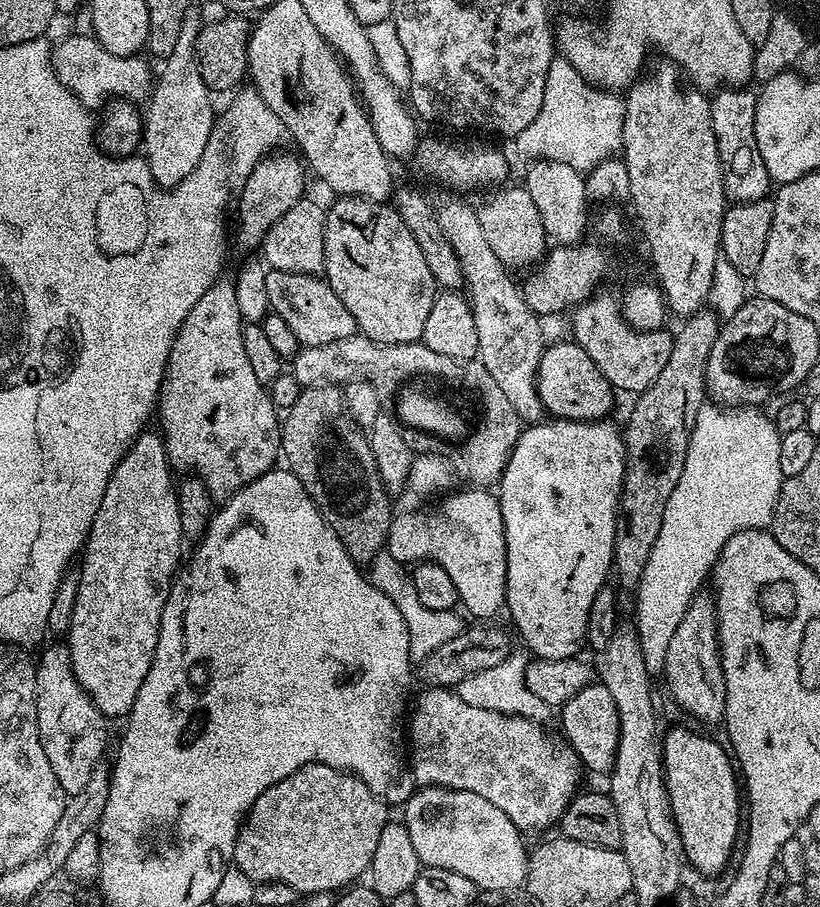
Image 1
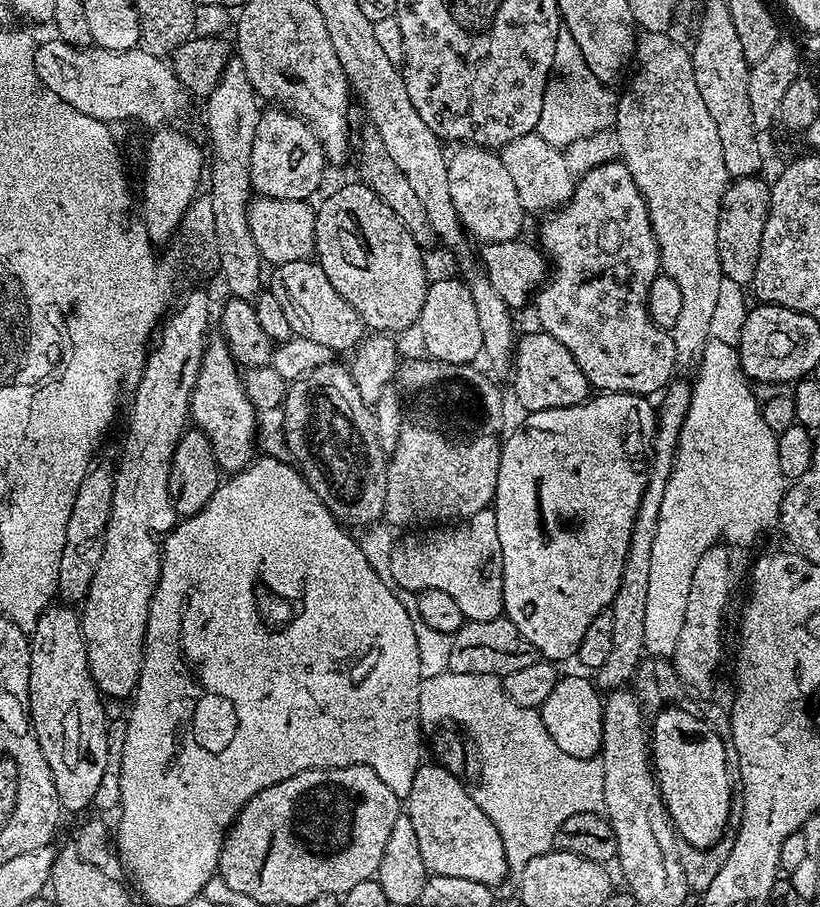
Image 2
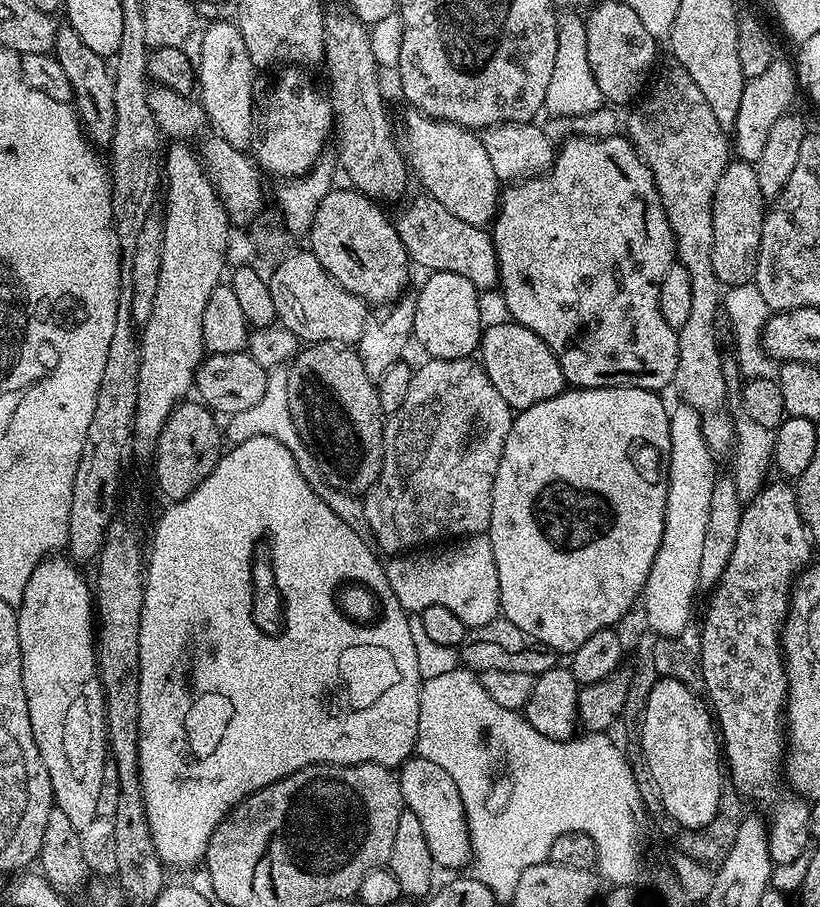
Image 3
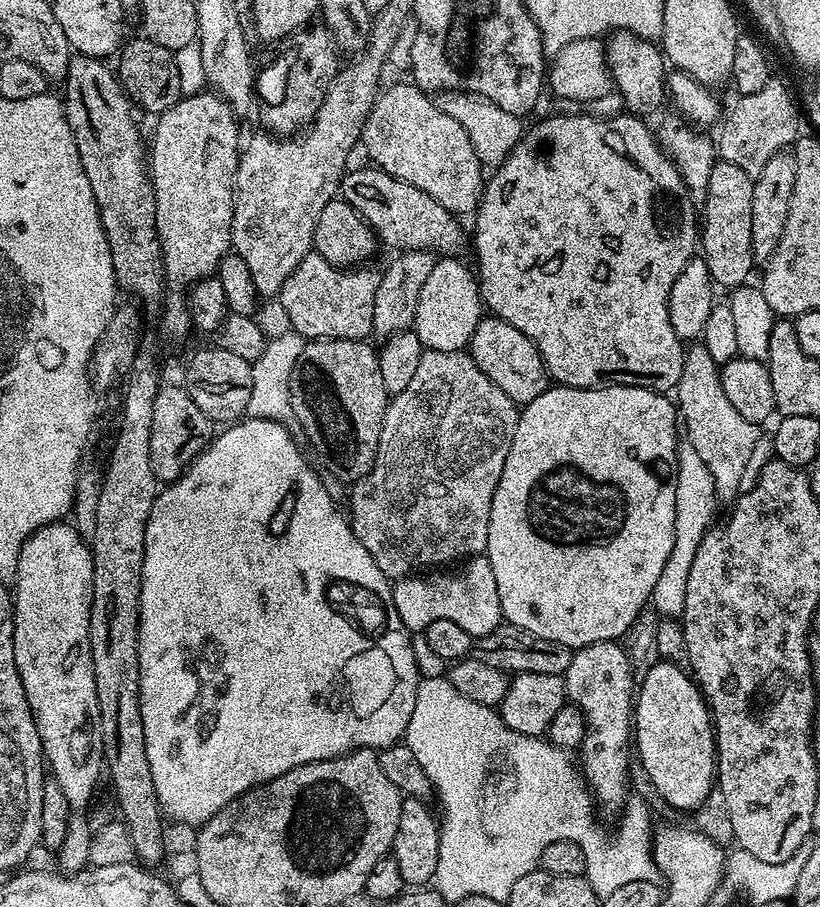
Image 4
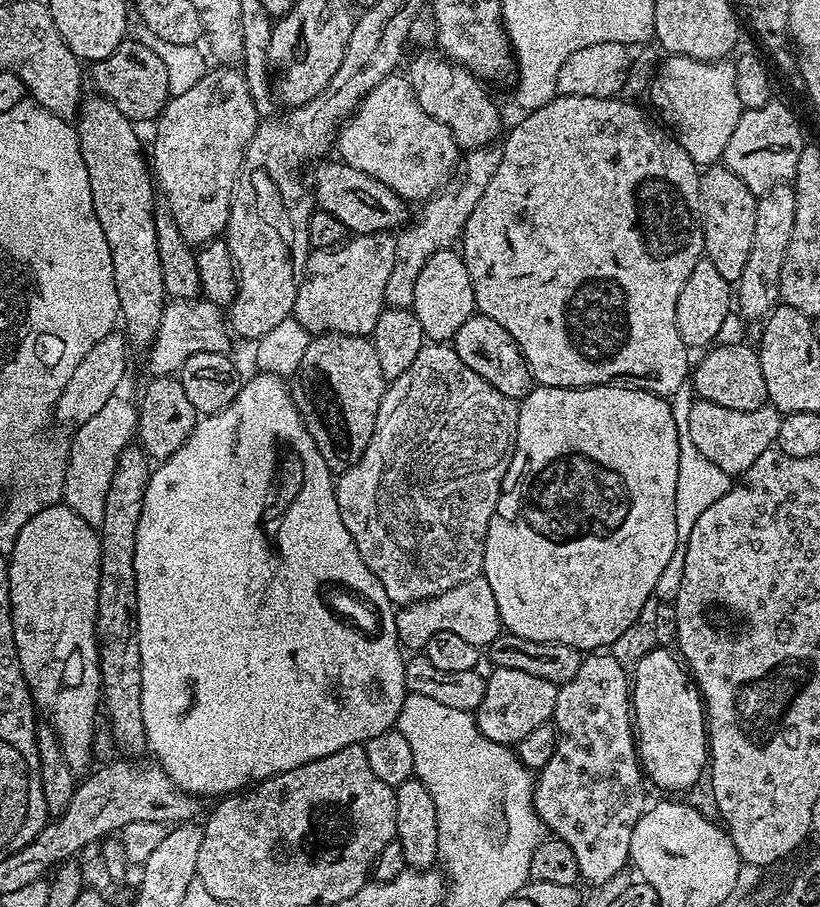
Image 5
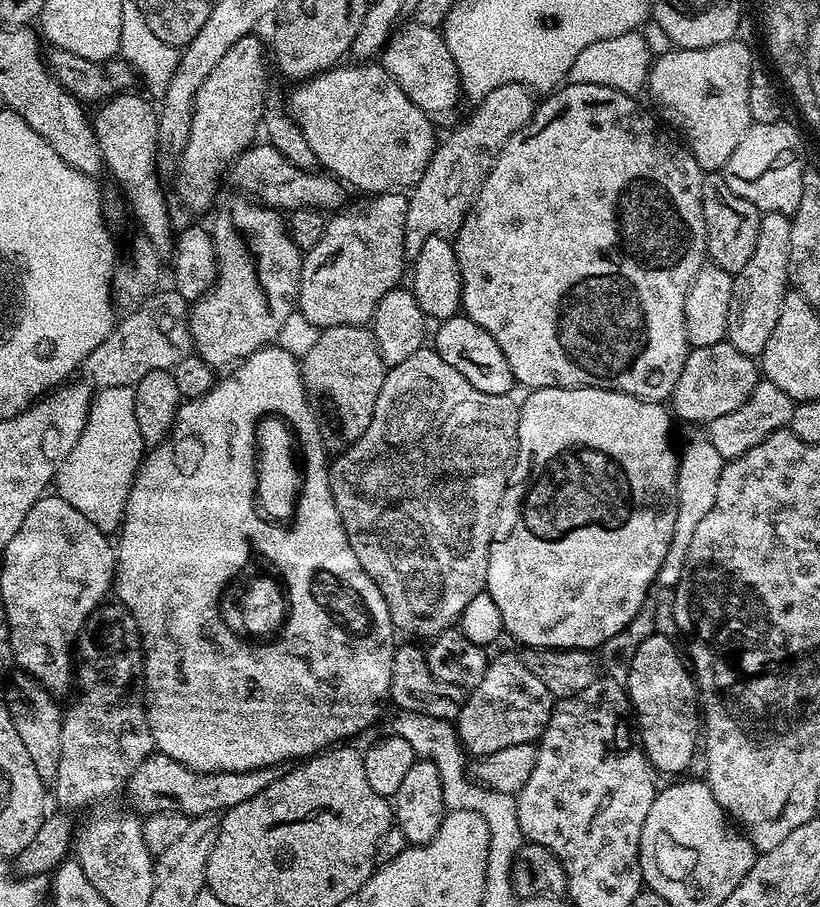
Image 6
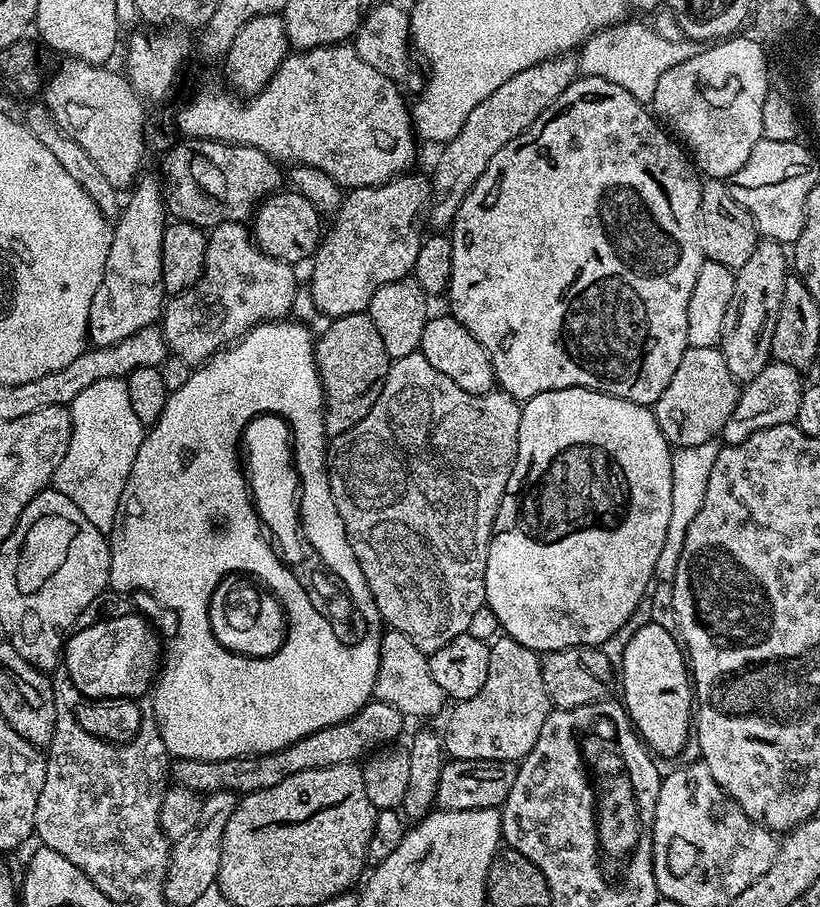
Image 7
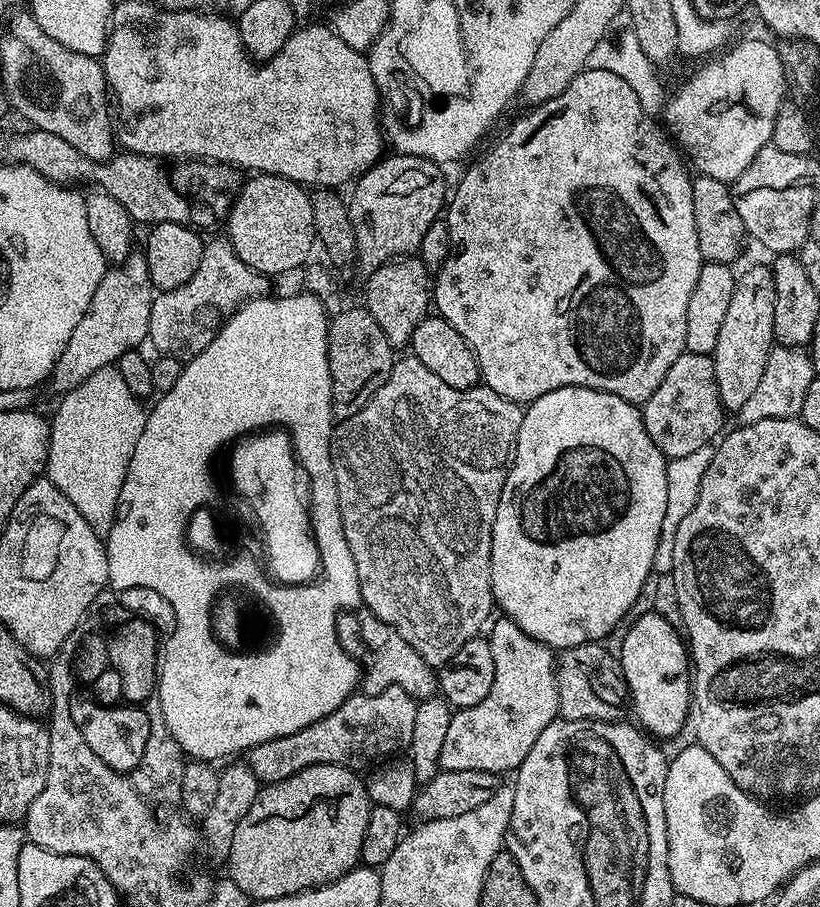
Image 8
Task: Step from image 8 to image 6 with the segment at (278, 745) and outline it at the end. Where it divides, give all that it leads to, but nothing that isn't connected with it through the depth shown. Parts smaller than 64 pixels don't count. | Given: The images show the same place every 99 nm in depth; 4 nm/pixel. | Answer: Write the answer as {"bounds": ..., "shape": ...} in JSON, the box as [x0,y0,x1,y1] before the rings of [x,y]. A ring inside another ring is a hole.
{"bounds":[126,750,281,818],"shape":[[[154,750],[128,779],[126,797],[133,804],[129,805],[141,817],[163,812],[177,812],[189,818],[211,816],[227,812],[228,809],[238,806],[238,802],[247,802],[254,798],[254,794],[262,794],[262,790],[266,790],[270,782],[278,782],[281,774],[279,767],[245,772],[196,772],[182,766],[182,762],[174,762],[174,758]]]}

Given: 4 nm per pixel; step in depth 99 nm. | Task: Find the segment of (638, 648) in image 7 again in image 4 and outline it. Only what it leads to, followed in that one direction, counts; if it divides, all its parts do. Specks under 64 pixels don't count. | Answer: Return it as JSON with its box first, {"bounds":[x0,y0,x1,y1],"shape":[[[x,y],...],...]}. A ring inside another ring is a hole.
{"bounds":[634,662,716,812],"shape":[[[657,662],[649,672],[639,681],[638,691],[634,696],[634,748],[638,751],[638,759],[642,762],[642,766],[646,770],[646,774],[650,774],[650,782],[654,782],[654,790],[663,798],[673,810],[680,808],[684,812],[688,812],[691,808],[700,808],[708,800],[708,795],[713,795],[714,781],[716,775],[716,738],[714,735],[714,725],[710,715],[710,709],[702,695],[701,689],[698,687],[695,679],[683,667],[667,662]]]}

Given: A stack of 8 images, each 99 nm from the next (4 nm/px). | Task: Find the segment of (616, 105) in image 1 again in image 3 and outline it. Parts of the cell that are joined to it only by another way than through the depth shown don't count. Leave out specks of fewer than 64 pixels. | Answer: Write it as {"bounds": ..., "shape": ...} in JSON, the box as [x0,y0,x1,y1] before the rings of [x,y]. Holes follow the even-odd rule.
{"bounds":[545,10,605,116],"shape":[[[564,10],[556,17],[558,30],[558,54],[554,57],[554,74],[550,77],[550,90],[546,90],[545,109],[556,116],[588,116],[596,112],[600,104],[605,103],[602,90],[598,90],[598,82],[594,82],[594,70],[590,70],[590,57],[586,52],[586,26],[584,16],[574,10]]]}

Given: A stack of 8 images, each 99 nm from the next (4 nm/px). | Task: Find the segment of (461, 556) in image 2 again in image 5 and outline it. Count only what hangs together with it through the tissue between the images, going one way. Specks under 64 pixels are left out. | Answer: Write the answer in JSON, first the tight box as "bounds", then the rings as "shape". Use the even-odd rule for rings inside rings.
{"bounds":[396,574,502,650],"shape":[[[482,574],[438,594],[433,600],[405,604],[397,611],[396,633],[405,649],[422,650],[430,642],[430,634],[438,634],[438,630],[451,630],[478,646],[486,646],[502,635],[498,602],[494,602],[494,590],[490,590],[490,582]]]}

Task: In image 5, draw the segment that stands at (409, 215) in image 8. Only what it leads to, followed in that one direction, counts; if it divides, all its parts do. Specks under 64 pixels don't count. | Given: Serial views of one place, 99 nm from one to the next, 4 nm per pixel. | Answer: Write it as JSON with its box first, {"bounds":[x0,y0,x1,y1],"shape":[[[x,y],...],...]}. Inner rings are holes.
{"bounds":[292,232,395,337],"shape":[[[375,232],[365,236],[353,235],[334,248],[318,248],[309,251],[304,277],[298,286],[298,298],[292,307],[292,316],[311,334],[337,332],[351,336],[371,337],[374,326],[378,326],[380,313],[386,307],[384,295],[386,282],[390,279],[390,270],[394,267],[395,245],[395,235]]]}

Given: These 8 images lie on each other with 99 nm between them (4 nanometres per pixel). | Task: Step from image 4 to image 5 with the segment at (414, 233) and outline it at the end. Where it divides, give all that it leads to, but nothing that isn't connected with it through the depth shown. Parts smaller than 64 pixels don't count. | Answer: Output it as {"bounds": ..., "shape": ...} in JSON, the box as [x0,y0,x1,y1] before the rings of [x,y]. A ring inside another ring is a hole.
{"bounds":[310,158,409,236],"shape":[[[336,158],[325,159],[317,163],[312,170],[310,191],[314,197],[315,207],[319,211],[334,214],[334,218],[338,218],[338,222],[342,222],[342,226],[349,233],[357,236],[375,232],[391,233],[409,219],[409,205],[403,196],[390,190],[386,182],[378,182],[378,178],[370,178],[370,174],[362,174],[362,170],[354,170],[354,166]]]}

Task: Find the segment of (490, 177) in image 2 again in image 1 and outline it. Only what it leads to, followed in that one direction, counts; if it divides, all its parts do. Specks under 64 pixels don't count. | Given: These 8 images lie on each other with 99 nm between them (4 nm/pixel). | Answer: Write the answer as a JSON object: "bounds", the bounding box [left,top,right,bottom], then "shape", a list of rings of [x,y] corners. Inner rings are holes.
{"bounds":[478,186,550,269],"shape":[[[523,186],[506,187],[501,187],[501,192],[494,193],[484,205],[479,205],[478,222],[482,222],[482,234],[486,234],[487,244],[492,247],[494,254],[498,254],[505,268],[527,269],[544,259],[550,241],[544,234],[542,214],[538,214],[538,206],[534,206],[528,191]]]}

